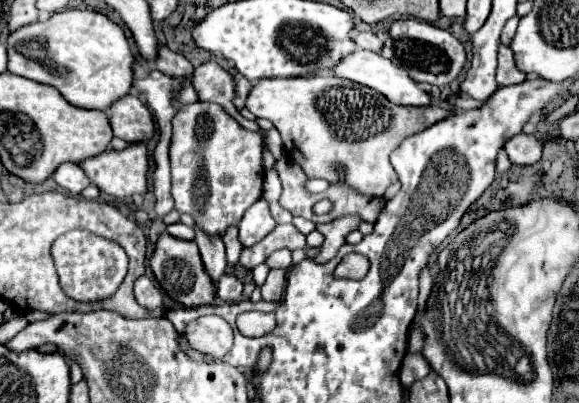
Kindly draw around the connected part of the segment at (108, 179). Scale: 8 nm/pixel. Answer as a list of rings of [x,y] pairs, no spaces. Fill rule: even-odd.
[[[134,144],[124,150],[106,150],[98,156],[92,156],[82,162],[82,170],[90,178],[92,184],[96,184],[102,192],[114,196],[114,198],[128,198],[134,194],[146,194],[148,192],[148,170],[150,170],[150,160],[148,160],[148,148],[146,144]]]

